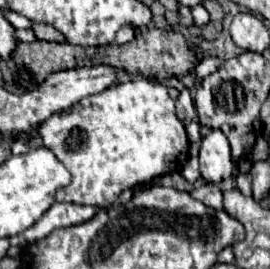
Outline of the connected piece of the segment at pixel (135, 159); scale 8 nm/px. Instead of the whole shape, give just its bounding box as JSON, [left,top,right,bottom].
[38,78,190,208]

